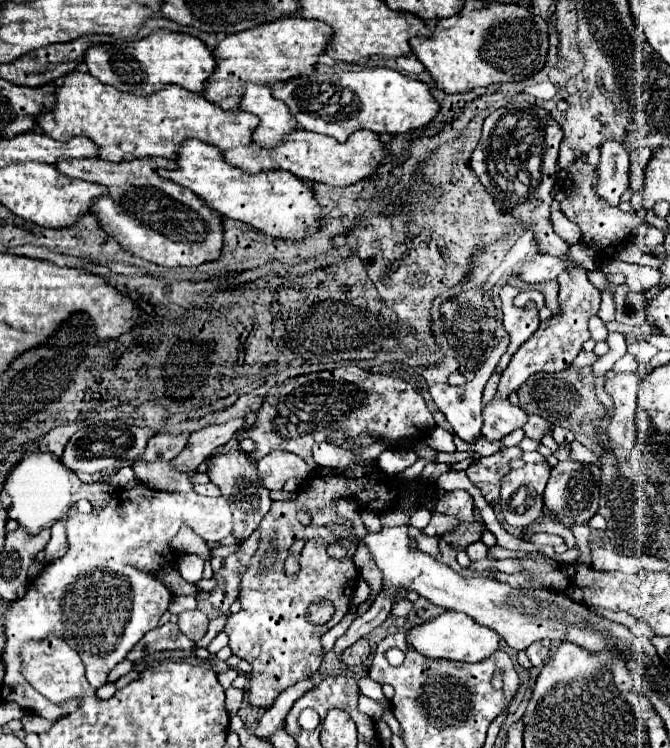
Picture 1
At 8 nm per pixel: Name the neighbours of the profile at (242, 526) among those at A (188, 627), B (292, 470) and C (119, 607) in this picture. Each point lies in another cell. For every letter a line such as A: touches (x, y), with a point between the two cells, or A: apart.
A: apart
B: touches (260, 478)
C: touches (231, 511)

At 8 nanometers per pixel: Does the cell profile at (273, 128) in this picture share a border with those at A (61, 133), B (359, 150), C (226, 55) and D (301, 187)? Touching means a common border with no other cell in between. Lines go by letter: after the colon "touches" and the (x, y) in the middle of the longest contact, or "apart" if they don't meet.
A: touches (254, 115)
B: touches (275, 143)
C: touches (244, 88)
D: apart

